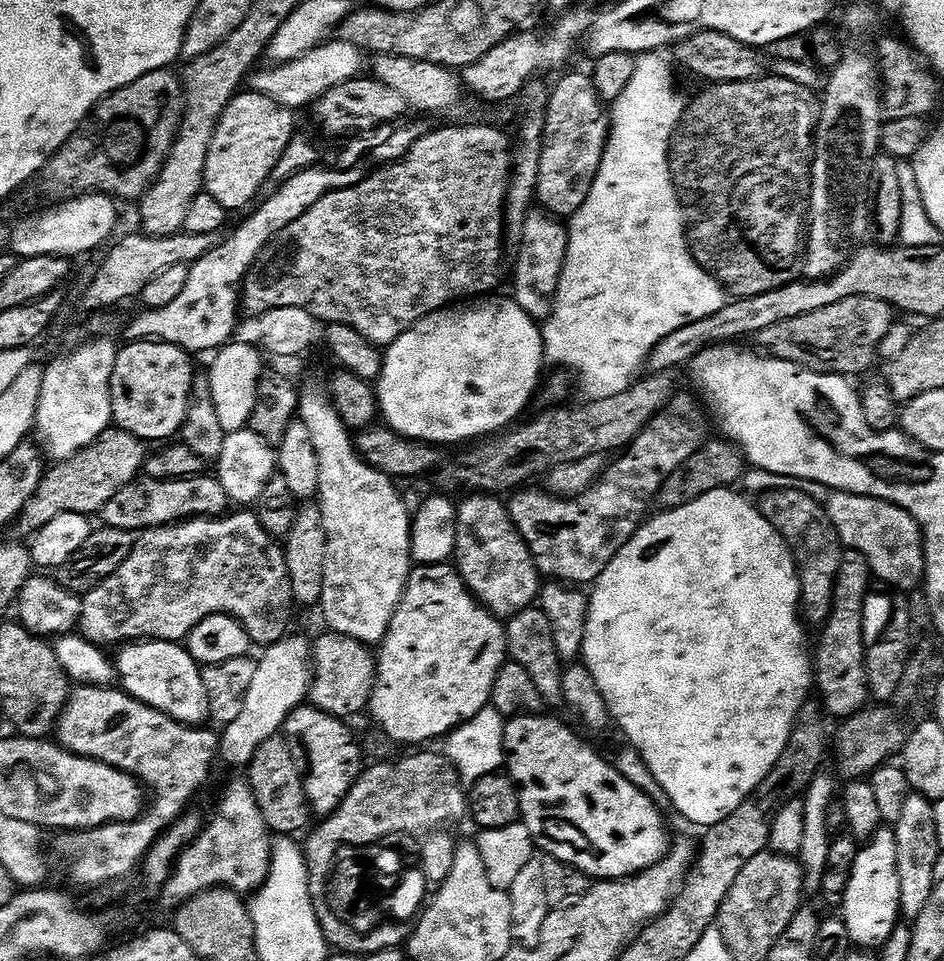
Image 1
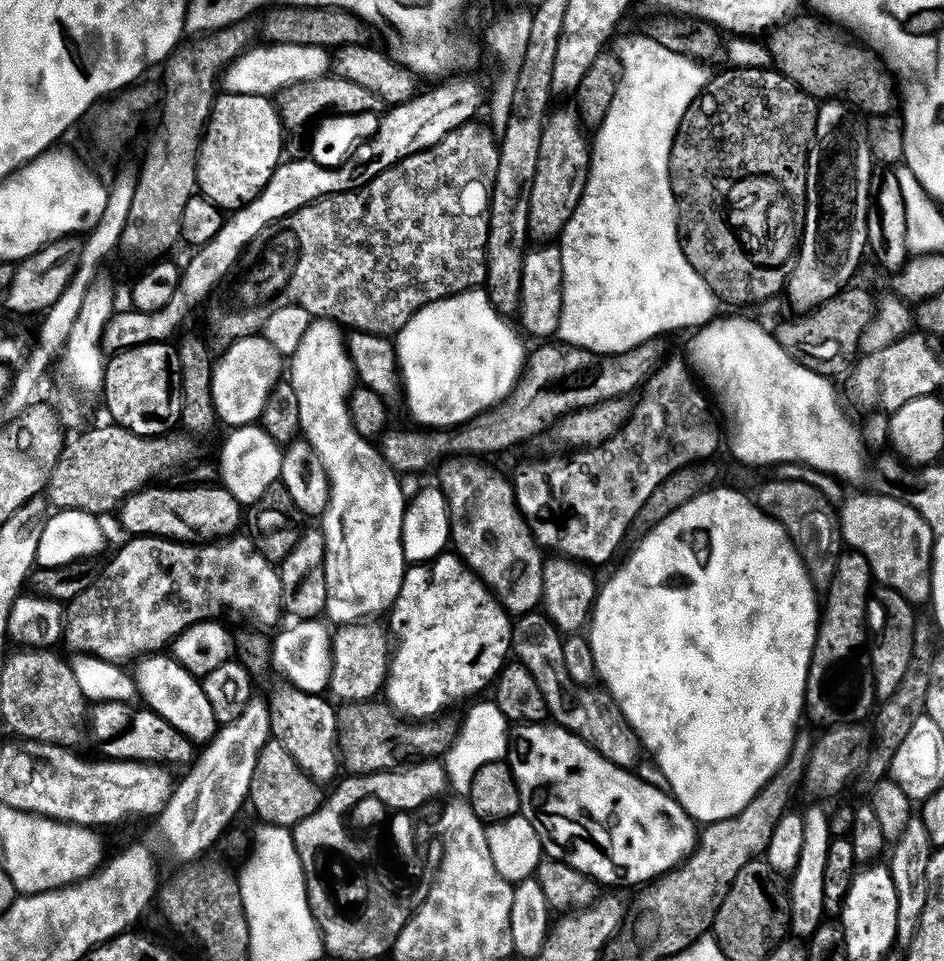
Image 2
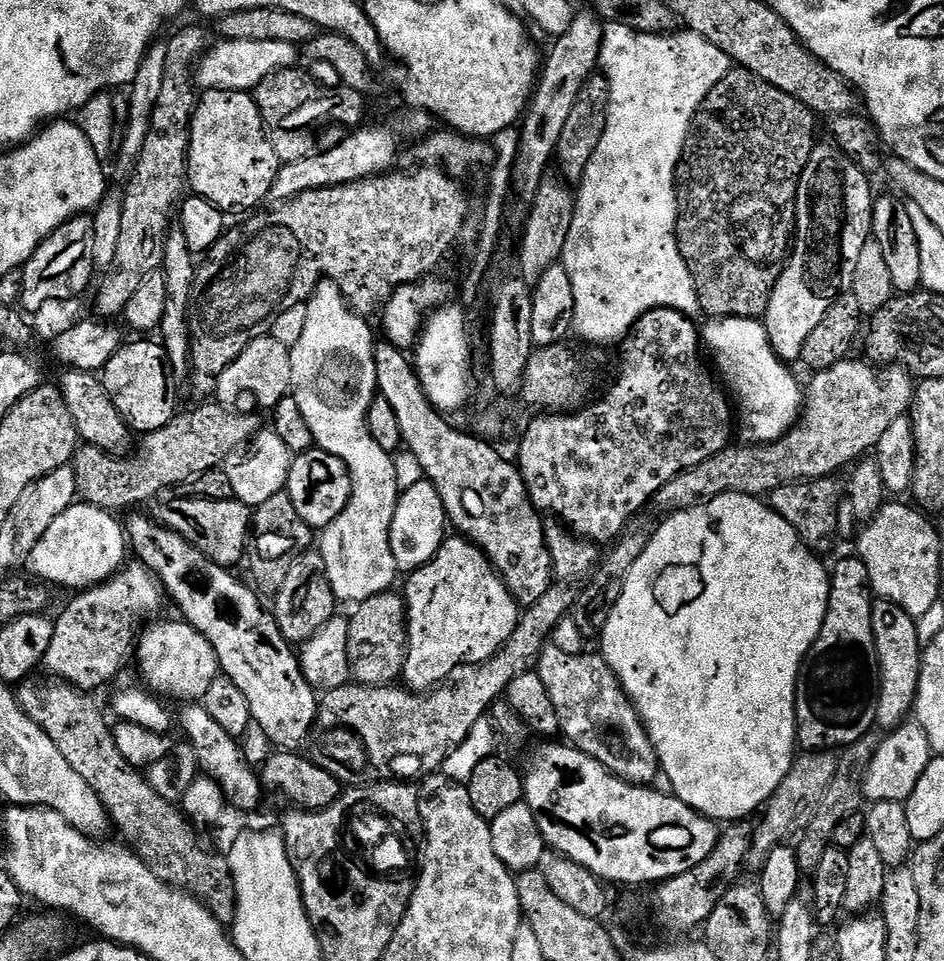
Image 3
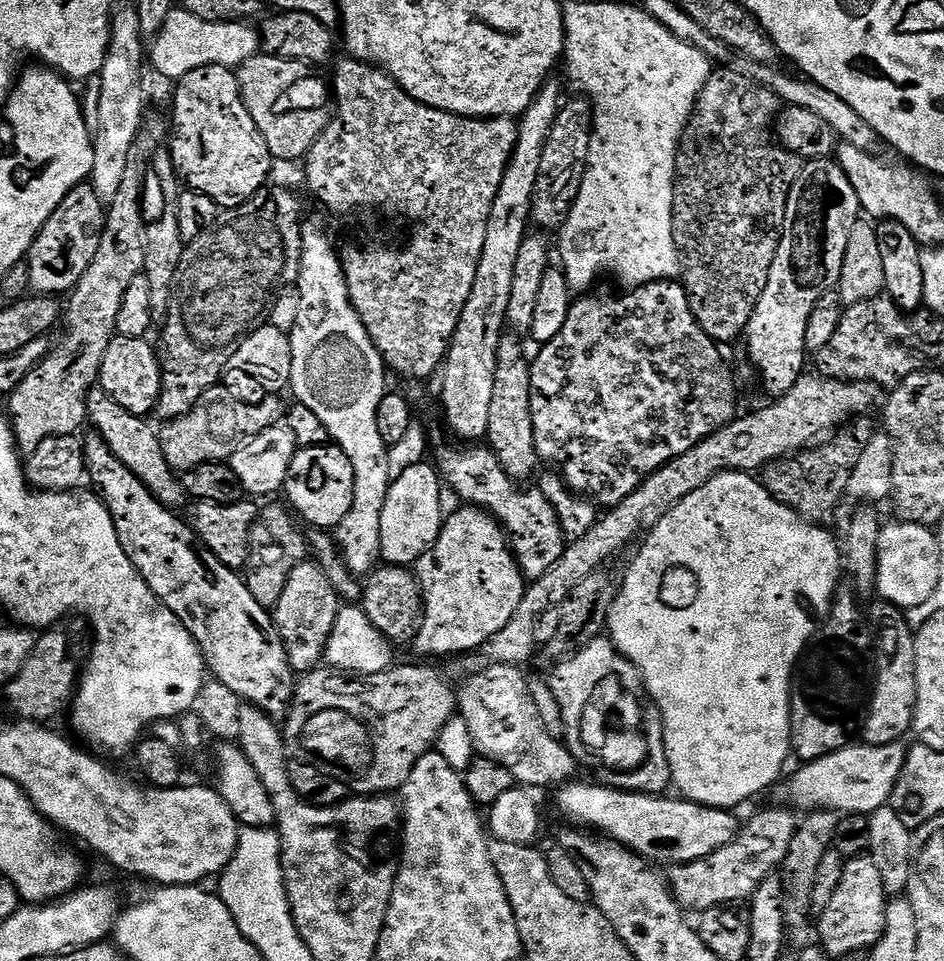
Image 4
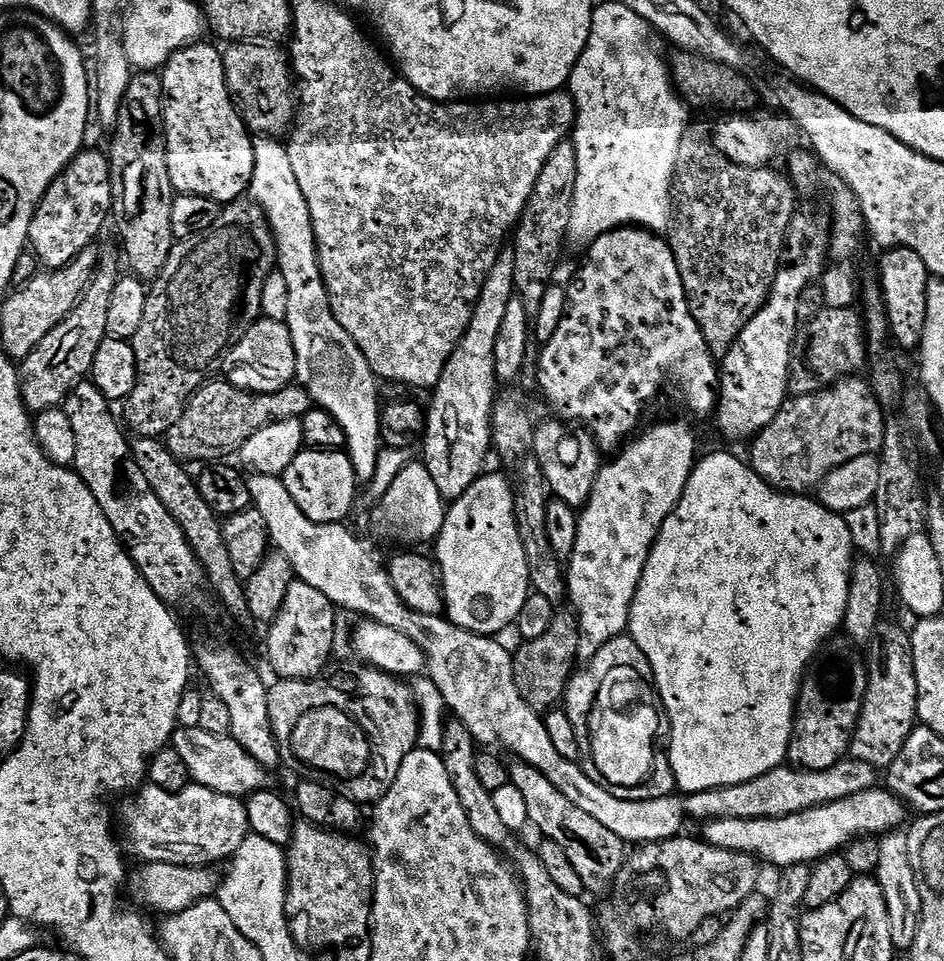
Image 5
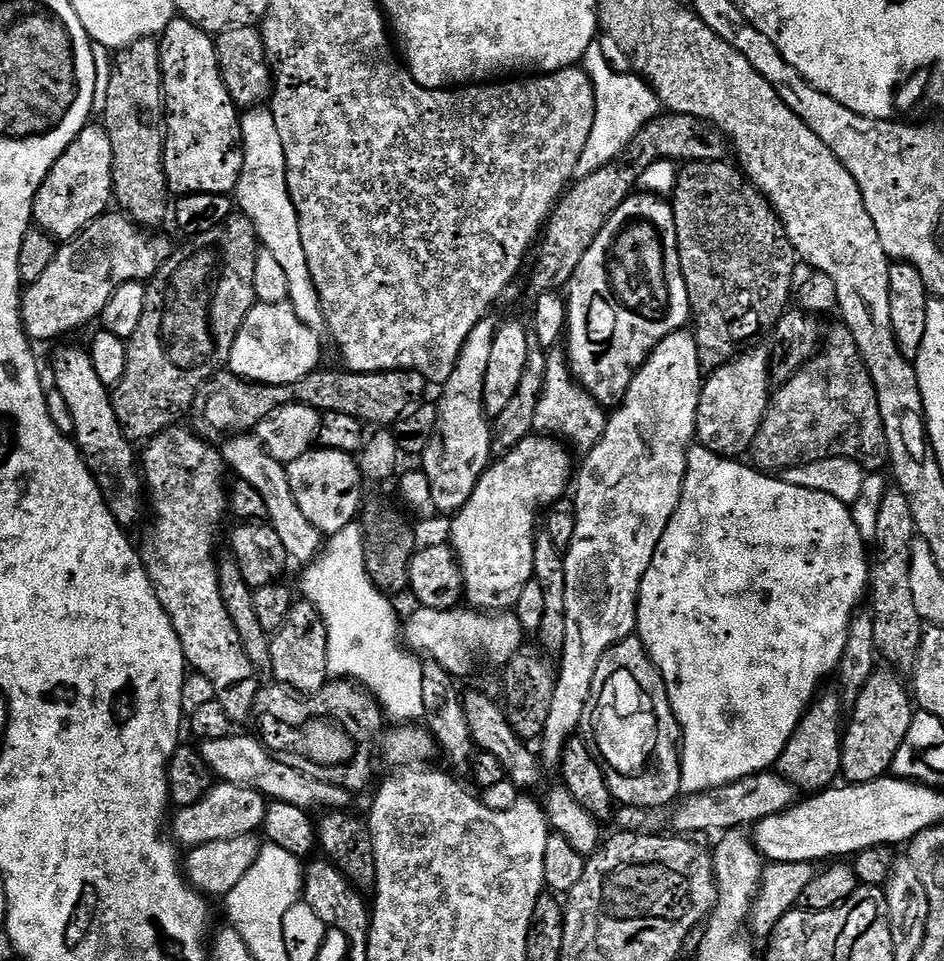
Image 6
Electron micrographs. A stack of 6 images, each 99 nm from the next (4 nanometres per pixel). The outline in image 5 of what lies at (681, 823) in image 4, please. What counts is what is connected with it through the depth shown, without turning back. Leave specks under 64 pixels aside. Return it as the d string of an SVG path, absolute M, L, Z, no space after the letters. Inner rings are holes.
M877 786L871 792L859 792L845 800L833 804L823 804L786 818L762 818L761 820L709 820L703 825L702 839L722 850L745 852L761 861L769 860L783 870L795 864L811 865L841 851L843 844L856 840L859 836L892 834L904 820L906 805L891 791ZM884 791L884 792L883 792ZM880 832L880 833L879 833Z

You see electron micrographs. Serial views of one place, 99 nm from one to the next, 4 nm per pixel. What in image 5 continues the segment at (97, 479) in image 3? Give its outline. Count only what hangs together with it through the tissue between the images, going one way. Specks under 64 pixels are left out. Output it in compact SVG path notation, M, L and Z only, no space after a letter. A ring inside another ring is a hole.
M224 378L209 379L188 401L184 407L184 417L168 431L167 439L172 451L185 461L220 462L228 458L231 452L232 455L239 453L242 445L254 438L258 430L274 422L300 420L313 407L314 401L307 387L296 382L279 388L277 392L250 392L234 387Z

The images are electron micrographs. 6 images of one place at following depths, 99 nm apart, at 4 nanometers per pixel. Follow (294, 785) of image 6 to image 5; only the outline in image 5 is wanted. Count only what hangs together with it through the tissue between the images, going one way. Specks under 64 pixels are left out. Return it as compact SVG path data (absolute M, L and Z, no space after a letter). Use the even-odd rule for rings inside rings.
M177 727L172 733L170 746L182 758L182 762L186 762L189 777L218 794L247 798L269 787L269 769L259 764L231 735L219 736L201 728Z

